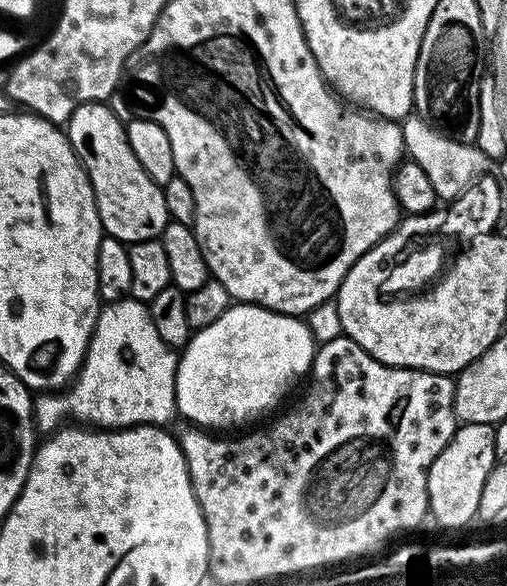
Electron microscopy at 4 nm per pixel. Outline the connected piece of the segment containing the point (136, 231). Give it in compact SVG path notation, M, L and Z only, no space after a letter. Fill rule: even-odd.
M103 102L77 106L67 120L65 135L87 171L104 233L128 246L162 237L169 223L163 189L141 170L137 154L129 150L125 124L116 118L111 107Z

